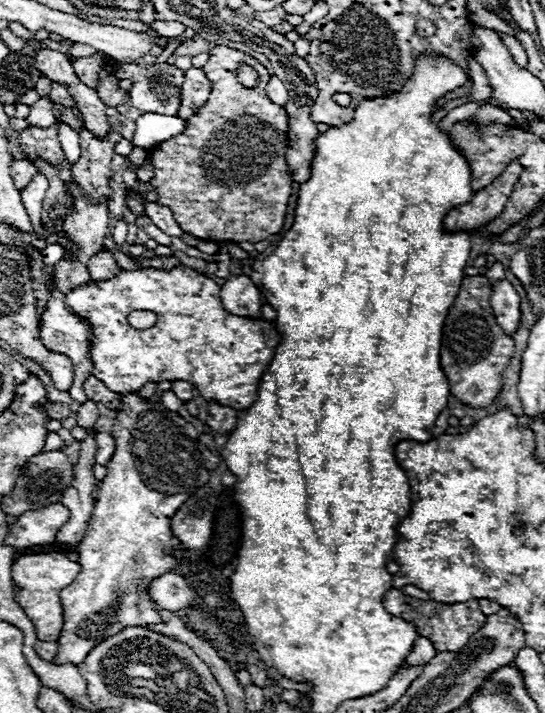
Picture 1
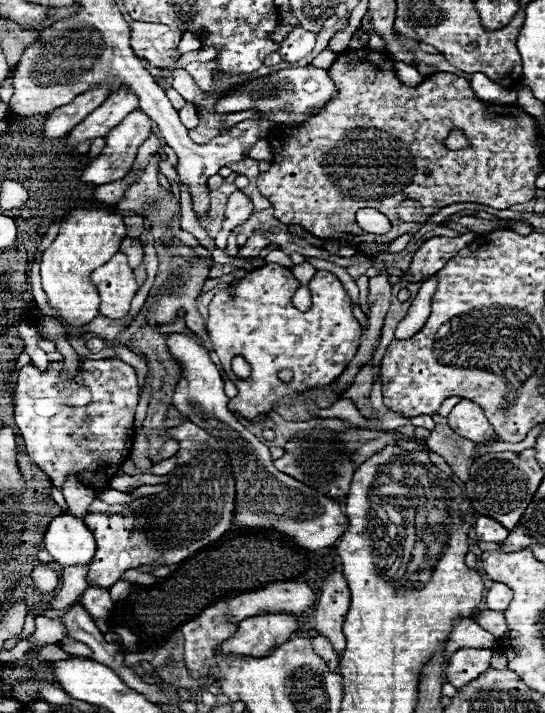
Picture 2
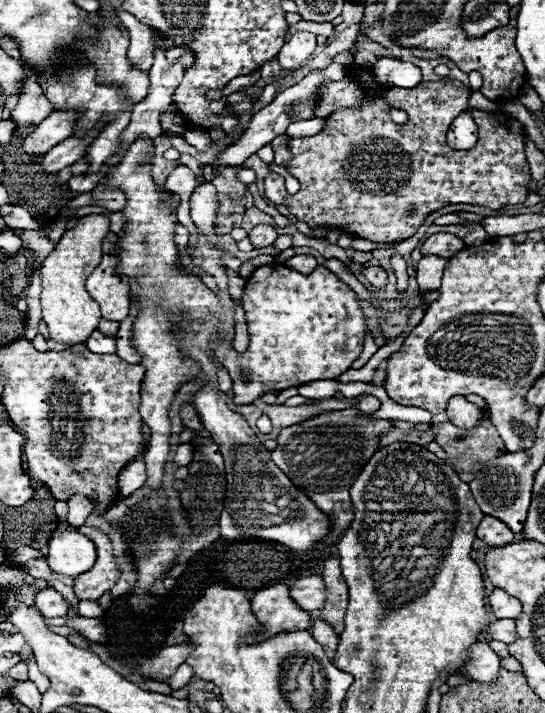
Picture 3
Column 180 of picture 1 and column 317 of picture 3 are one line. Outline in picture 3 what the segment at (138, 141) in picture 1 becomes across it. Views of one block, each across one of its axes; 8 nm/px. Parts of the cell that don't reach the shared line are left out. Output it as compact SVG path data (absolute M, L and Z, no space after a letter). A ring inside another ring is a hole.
M310 118L310 120L298 120L298 122L292 122L288 126L288 136L290 138L296 138L296 136L312 136L318 132L318 128L322 128L326 122L324 118Z

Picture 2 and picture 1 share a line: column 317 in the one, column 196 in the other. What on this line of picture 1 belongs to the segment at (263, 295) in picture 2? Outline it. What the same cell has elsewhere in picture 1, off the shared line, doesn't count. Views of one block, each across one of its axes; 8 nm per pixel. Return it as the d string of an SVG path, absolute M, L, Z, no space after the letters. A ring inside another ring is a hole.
M192 268L176 270L120 270L120 274L106 282L92 282L90 286L78 288L66 296L66 304L72 312L92 322L92 364L94 376L102 380L112 392L126 394L138 392L146 382L174 382L188 380L202 392L206 400L244 410L256 400L256 388L266 364L270 362L274 348L278 346L278 332L274 322L264 318L242 318L224 310L220 300L220 286L208 276L198 274ZM134 310L150 310L158 316L156 324L146 330L136 330L126 322L126 316Z

